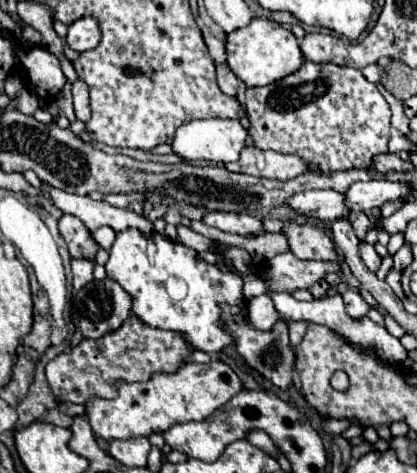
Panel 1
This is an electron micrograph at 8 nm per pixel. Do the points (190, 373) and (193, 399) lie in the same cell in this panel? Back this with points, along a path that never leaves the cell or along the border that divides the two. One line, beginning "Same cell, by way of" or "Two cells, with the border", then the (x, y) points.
Same cell, by way of (195, 387)

